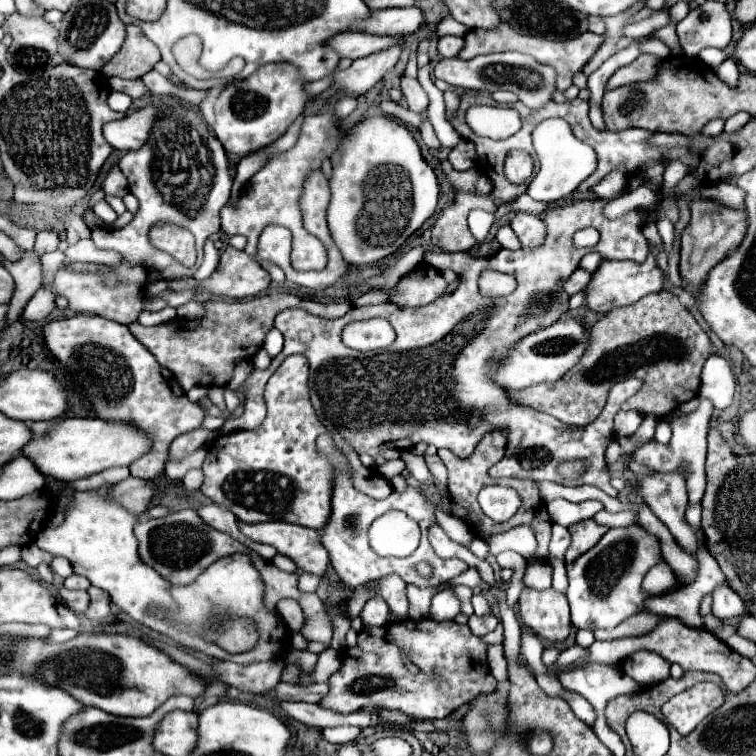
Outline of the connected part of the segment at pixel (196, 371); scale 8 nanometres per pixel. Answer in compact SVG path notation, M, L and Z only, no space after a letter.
M272 292L266 296L258 296L248 302L238 300L208 300L204 302L202 318L174 318L166 324L158 326L142 326L140 322L130 324L130 332L156 356L160 366L174 372L180 386L188 392L194 386L220 386L224 388L232 370L238 362L250 360L263 346L264 336L274 327L274 318L286 308L302 308L320 318L340 318L350 306L348 304L320 304L312 300L300 300L298 296Z

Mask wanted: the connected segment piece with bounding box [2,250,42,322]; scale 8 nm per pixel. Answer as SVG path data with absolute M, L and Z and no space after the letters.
M32 250L26 252L26 256L16 264L8 260L2 260L2 262L10 270L16 282L16 292L10 302L10 322L14 322L18 320L20 312L24 310L32 294L42 286L42 264L40 264L40 258Z

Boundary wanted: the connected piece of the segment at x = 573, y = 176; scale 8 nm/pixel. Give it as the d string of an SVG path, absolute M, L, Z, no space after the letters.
M548 118L544 122L540 122L534 132L532 132L532 140L534 140L534 150L538 154L540 160L540 172L536 174L536 178L532 180L528 194L534 200L544 200L544 202L552 202L552 200L560 200L570 196L580 182L584 182L598 164L596 152L592 146L582 144L570 130L570 124L562 118Z

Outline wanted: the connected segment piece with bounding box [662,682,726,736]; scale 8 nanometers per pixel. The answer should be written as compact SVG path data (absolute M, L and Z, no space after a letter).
M714 682L696 684L676 696L664 706L662 714L682 736L690 734L708 714L718 710L726 702L726 692Z

